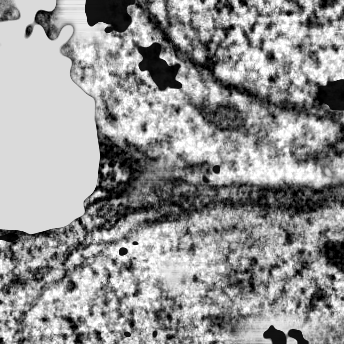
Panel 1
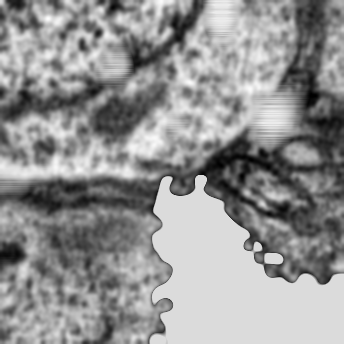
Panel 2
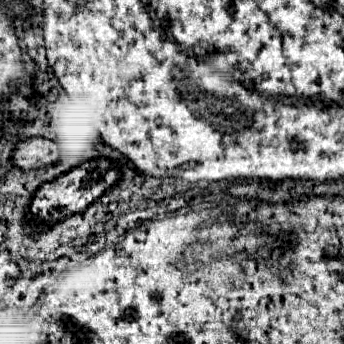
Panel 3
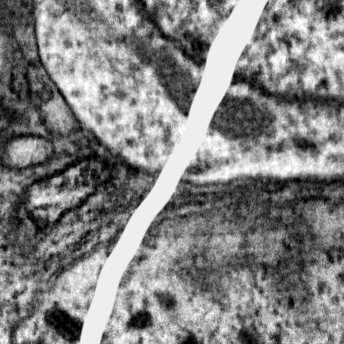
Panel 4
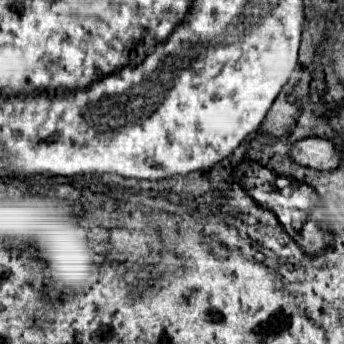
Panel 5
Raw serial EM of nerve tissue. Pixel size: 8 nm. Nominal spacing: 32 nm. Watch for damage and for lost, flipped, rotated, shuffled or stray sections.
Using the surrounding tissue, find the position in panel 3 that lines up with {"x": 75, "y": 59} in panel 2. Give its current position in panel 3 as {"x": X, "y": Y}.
{"x": 268, "y": 59}

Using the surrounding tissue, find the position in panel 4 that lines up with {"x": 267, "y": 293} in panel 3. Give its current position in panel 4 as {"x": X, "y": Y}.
{"x": 276, "y": 297}

